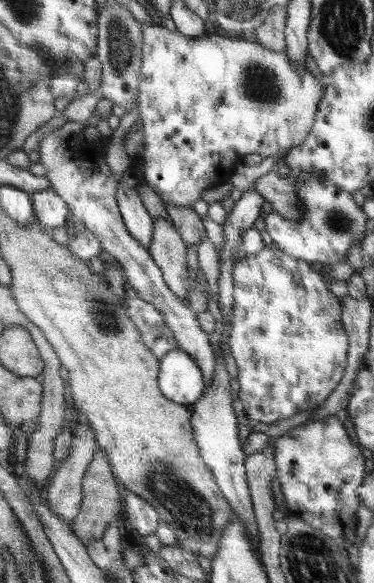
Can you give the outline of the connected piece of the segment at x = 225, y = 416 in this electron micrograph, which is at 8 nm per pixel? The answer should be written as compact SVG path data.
M223 355L215 357L217 370L214 371L212 383L205 387L205 392L191 406L193 411L194 438L200 446L200 454L205 463L211 468L216 477L217 484L220 485L221 493L225 496L249 531L249 536L261 557L259 551L259 531L253 510L253 503L247 485L247 475L245 474L245 459L247 456L243 452L243 446L238 440L238 419L232 408L232 396L230 394L231 385L229 373L226 370L226 363Z

